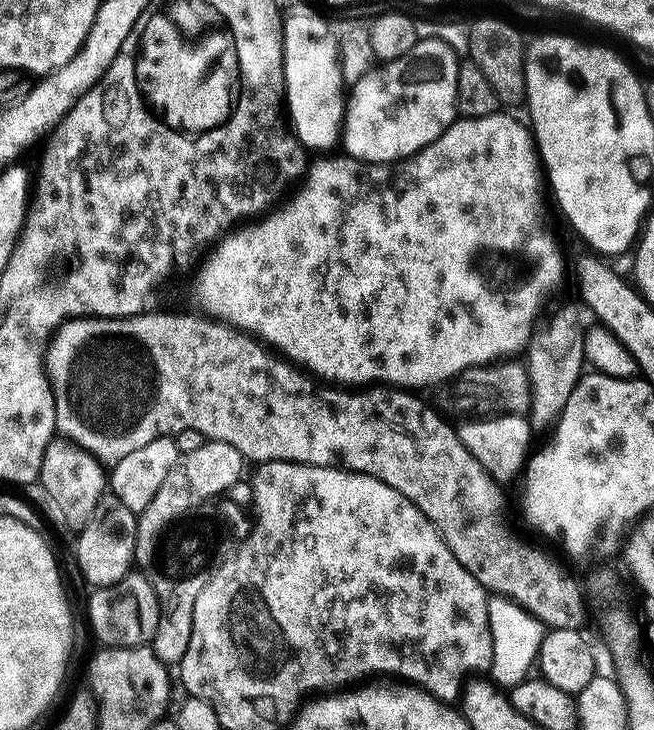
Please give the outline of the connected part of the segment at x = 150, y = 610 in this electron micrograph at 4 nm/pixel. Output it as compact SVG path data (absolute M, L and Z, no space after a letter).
M140 570L129 571L118 582L105 588L93 587L92 597L88 600L88 620L92 623L92 632L101 641L101 645L110 648L138 648L147 645L158 630L158 598L156 584L148 581Z

